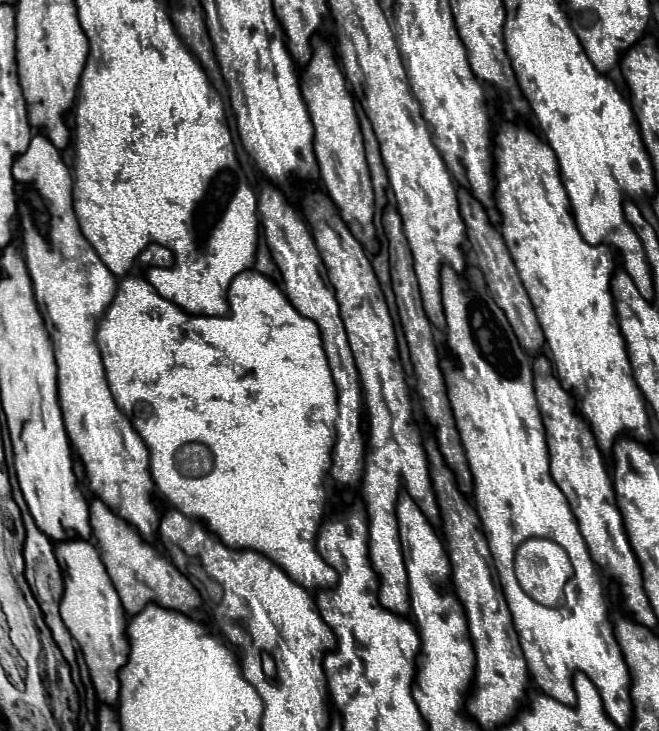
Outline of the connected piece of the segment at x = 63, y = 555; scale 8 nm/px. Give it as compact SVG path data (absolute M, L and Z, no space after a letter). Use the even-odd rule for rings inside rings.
M68 538L68 540L52 540L56 560L62 568L64 576L64 596L60 600L60 616L70 630L70 634L78 640L84 660L90 668L92 682L96 686L98 700L116 706L118 702L118 668L128 660L128 638L126 638L126 614L122 602L104 570L102 558L96 546L84 538Z

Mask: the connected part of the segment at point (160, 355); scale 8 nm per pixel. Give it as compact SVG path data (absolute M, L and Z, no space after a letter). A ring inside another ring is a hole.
M152 242L148 244L140 256L138 256L138 270L140 274L126 274L126 278L120 280L118 292L112 300L112 304L106 308L104 316L98 322L98 332L96 332L96 342L98 348L102 352L102 362L106 368L106 378L110 384L110 392L118 404L118 408L132 420L134 430L142 436L144 444L148 446L150 452L150 476L154 480L154 486L158 488L160 496L172 504L176 510L180 510L184 516L188 518L198 518L202 522L206 522L208 530L212 530L214 534L220 536L220 540L230 546L230 548L250 548L256 550L260 554L264 554L266 558L270 558L272 562L276 562L294 582L298 582L300 586L308 588L308 590L318 590L318 588L332 588L336 586L336 570L332 570L332 566L328 566L320 554L316 554L316 536L318 536L318 526L324 518L326 506L328 506L328 494L324 488L324 476L332 466L332 458L330 452L336 444L336 428L334 422L338 418L338 394L336 394L336 386L328 368L328 360L322 348L322 338L320 338L320 330L316 326L316 322L312 322L310 318L304 318L284 296L284 292L272 282L268 280L264 274L260 274L258 270L244 270L238 276L234 276L230 290L228 290L228 300L230 300L230 312L224 316L194 316L184 312L178 304L158 296L156 288L144 280L144 270L148 268L170 268L174 264L174 254ZM186 442L200 442L204 446L208 446L214 454L214 468L210 474L200 476L200 478L186 478L180 476L178 470L174 468L174 452L178 446L186 444Z

